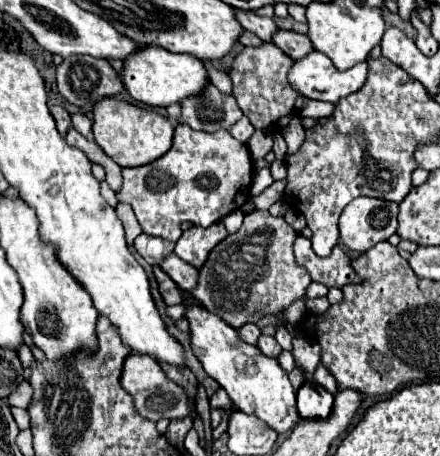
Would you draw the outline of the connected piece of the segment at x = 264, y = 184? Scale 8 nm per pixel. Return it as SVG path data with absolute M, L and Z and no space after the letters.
M268 168L258 170L258 172L256 172L256 176L254 176L254 180L252 180L250 194L252 194L252 196L258 196L258 194L260 194L264 188L268 188L272 182L274 182L274 180L272 180L272 174L270 174L270 170L268 170Z

